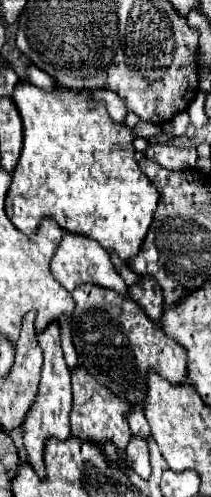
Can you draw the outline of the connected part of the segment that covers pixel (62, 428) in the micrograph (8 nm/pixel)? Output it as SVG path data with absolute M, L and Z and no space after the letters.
M49 324L45 332L41 332L39 346L43 348L43 370L41 370L41 386L39 394L35 398L35 404L31 406L31 412L25 418L23 424L23 440L25 440L25 450L29 456L31 468L37 472L39 478L45 478L45 462L43 462L43 450L49 438L57 440L67 440L71 436L69 428L69 412L71 412L71 372L65 364L63 350L61 350L61 340L59 340L59 324Z

